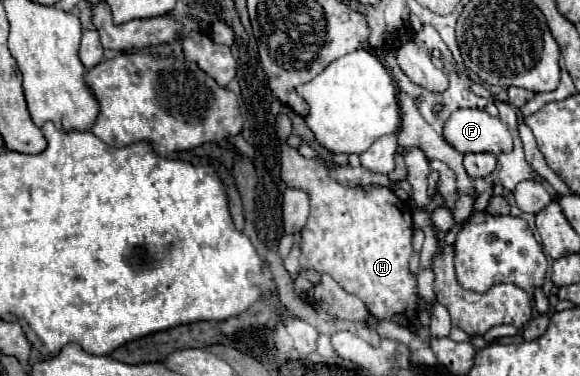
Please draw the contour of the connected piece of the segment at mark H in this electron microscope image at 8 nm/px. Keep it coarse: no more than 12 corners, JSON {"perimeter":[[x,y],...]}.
{"perimeter":[[285,140],[281,180],[309,194],[301,268],[377,320],[417,324],[411,210],[343,186]]}

